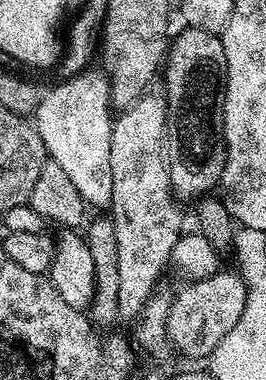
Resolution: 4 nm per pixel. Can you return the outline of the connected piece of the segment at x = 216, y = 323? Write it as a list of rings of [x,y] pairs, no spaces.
[[[218,272],[209,278],[190,281],[181,291],[173,294],[173,303],[169,309],[167,316],[167,332],[169,333],[169,343],[173,346],[174,351],[178,355],[181,354],[185,358],[201,358],[208,359],[215,347],[219,344],[219,340],[223,340],[223,336],[227,336],[227,332],[231,332],[231,328],[235,328],[235,324],[239,324],[239,316],[243,316],[243,304],[247,300],[247,292],[245,281],[242,280],[240,273],[224,274]]]

